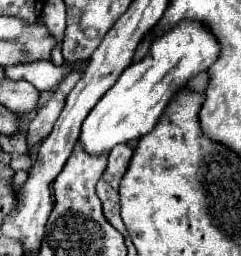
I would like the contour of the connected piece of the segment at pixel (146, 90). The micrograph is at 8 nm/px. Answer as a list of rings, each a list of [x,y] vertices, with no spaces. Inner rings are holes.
[[[181,21],[173,31],[155,39],[151,43],[153,53],[149,53],[139,63],[129,65],[117,83],[99,99],[99,103],[85,117],[79,133],[79,143],[89,155],[107,155],[115,145],[129,143],[147,135],[159,117],[163,115],[169,101],[181,91],[189,79],[207,71],[207,67],[217,59],[219,45],[205,27],[197,21]]]

